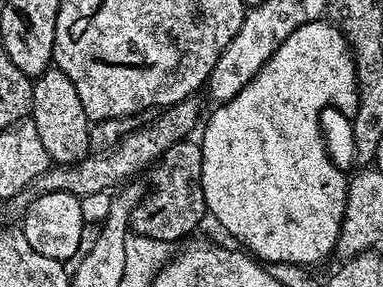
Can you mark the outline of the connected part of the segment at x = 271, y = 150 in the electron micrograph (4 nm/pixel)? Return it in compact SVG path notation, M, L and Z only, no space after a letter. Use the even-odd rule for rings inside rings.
M327 19L305 23L277 47L236 97L214 108L201 129L201 183L208 214L215 216L216 223L229 236L236 237L238 244L260 262L288 261L293 265L315 267L318 261L332 256L347 206L349 177L327 154L319 116L323 109L331 108L340 109L351 119L359 110L355 60L351 58L351 48L342 31Z

